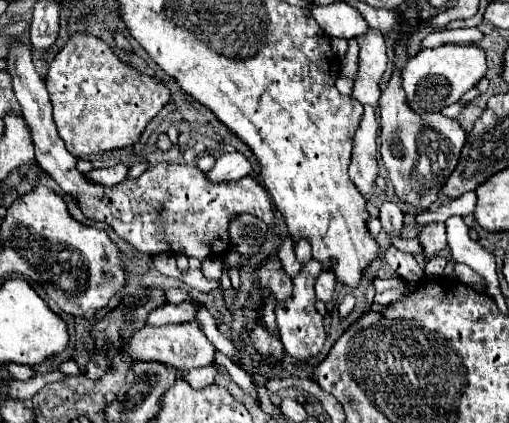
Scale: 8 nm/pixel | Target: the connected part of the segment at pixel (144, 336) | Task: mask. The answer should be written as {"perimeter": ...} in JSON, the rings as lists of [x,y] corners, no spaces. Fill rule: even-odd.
{"perimeter":[[[196,320],[184,324],[168,324],[168,326],[144,326],[126,342],[124,350],[138,360],[160,362],[184,372],[206,366],[206,358],[214,358],[216,354],[214,344],[204,336],[202,326]]]}

